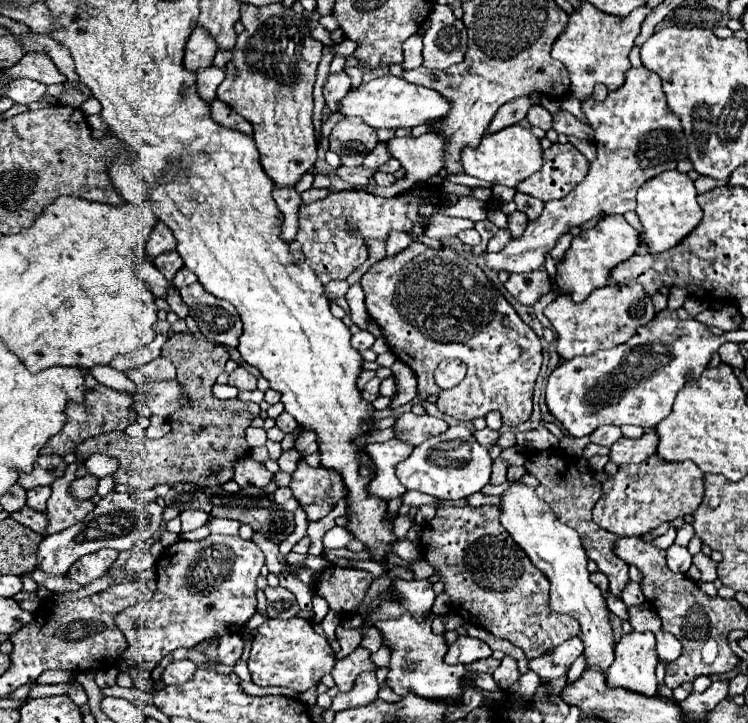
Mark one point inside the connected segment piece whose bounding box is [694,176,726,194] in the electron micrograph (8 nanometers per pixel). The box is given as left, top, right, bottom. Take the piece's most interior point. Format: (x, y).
(703, 183)

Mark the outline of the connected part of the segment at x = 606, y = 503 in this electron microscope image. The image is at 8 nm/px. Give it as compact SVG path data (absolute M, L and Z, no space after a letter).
M652 454L642 464L626 464L620 466L614 476L608 476L608 480L602 482L602 496L594 506L592 520L618 536L642 536L654 528L658 528L664 522L672 522L674 518L682 518L686 514L694 514L694 510L700 506L704 498L704 474L694 462L666 462L658 454Z

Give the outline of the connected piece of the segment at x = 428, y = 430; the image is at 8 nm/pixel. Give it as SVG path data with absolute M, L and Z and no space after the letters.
M406 412L406 414L402 414L398 418L394 430L396 430L396 438L418 446L424 440L446 432L448 430L448 424L444 420L434 418L434 416L428 416L428 414L416 416L412 412Z

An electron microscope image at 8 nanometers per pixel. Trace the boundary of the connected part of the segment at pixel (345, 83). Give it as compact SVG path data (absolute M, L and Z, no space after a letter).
M334 72L328 74L326 84L324 84L324 98L326 98L326 106L330 110L336 112L338 108L338 100L342 100L350 90L350 76L346 72Z

